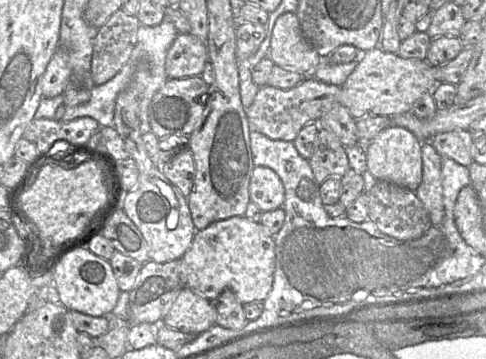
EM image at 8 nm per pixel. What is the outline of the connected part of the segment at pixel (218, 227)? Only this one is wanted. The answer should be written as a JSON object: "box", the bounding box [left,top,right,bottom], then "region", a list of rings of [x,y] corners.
{"box":[181,216,274,304],"region":[[[245,216],[219,220],[197,231],[190,248],[181,258],[185,288],[210,301],[231,290],[242,304],[264,302],[274,281],[274,236],[261,223]]]}

